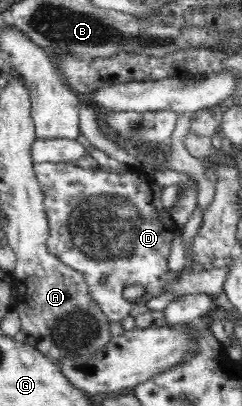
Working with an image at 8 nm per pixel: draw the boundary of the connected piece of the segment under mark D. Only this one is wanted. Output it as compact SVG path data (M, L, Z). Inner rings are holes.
M34 163L36 178L41 184L45 211L49 222L47 249L50 251L51 255L54 255L64 264L83 274L83 278L85 278L85 281L88 284L90 296L92 296L94 303L98 305L98 309L100 309L100 311L106 315L109 321L119 323L121 323L124 318L130 316L131 310L136 308L136 306L147 305L147 303L152 300L152 298L156 298L161 294L164 294L164 292L167 292L169 287L173 284L173 282L176 281L178 277L177 272L170 271L168 268L168 256L170 254L170 246L172 244L172 235L178 232L178 228L174 222L174 219L172 219L170 214L167 213L167 210L163 205L161 199L161 192L163 188L158 185L154 179L152 179L151 170L147 167L142 167L140 170L137 170L126 167L124 163L120 163L120 165L125 167L124 171L121 173L114 173L104 169L103 167L82 168L74 163ZM137 285L144 287L147 294L135 302L128 302L128 300L126 300L126 298L123 296L124 290L126 290L126 288L130 288L131 286Z

